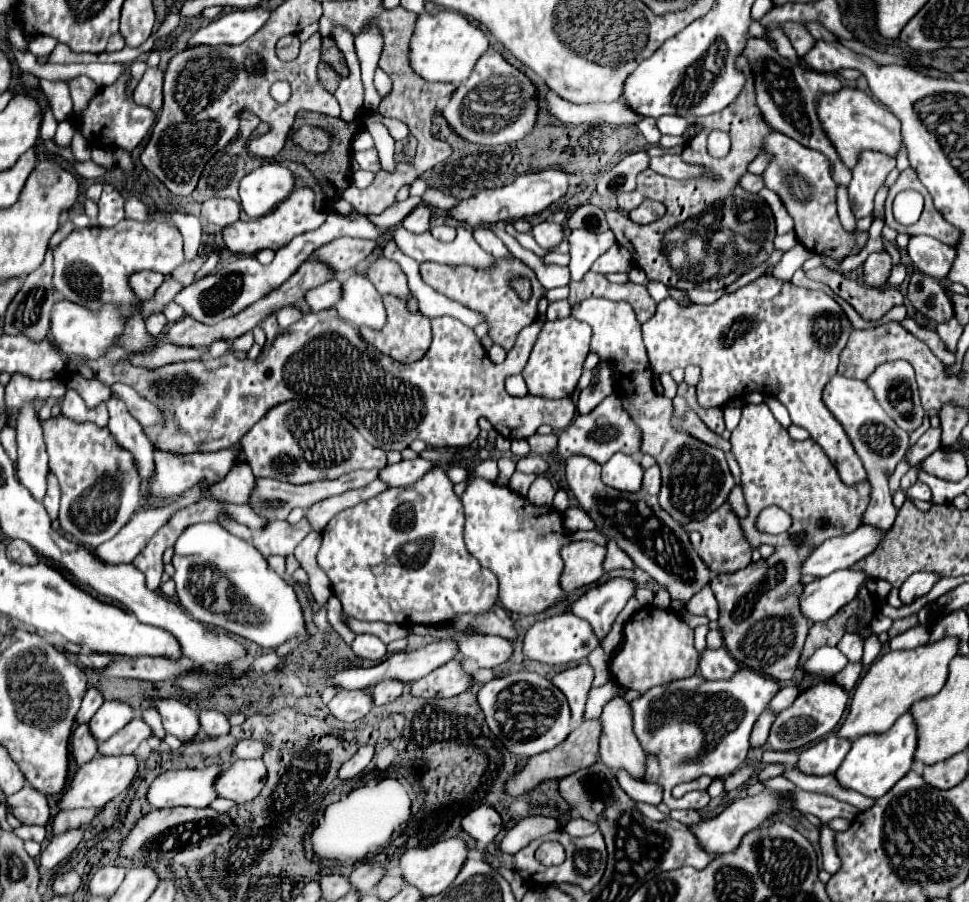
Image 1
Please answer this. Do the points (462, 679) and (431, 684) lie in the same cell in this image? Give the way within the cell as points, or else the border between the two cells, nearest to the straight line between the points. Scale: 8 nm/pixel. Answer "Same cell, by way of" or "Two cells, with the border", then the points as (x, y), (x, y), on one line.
Same cell, by way of (448, 684)

